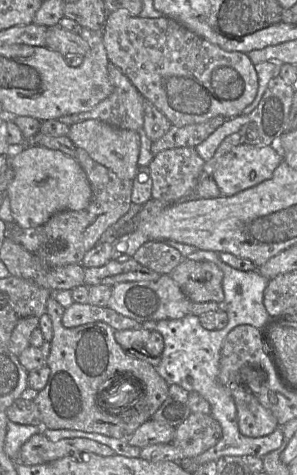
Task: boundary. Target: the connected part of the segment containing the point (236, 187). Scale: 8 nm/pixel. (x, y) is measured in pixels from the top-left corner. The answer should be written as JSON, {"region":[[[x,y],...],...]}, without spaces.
{"region":[[[241,144],[218,160],[211,176],[222,196],[230,197],[271,178],[281,161],[277,146]]]}

